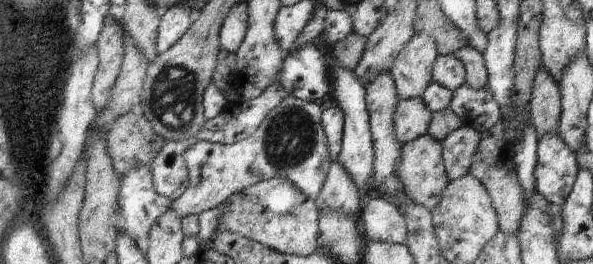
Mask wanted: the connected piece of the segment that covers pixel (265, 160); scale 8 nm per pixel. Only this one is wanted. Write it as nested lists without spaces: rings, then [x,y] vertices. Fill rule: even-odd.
[[[291,95],[274,107],[247,139],[237,143],[205,140],[195,143],[183,153],[188,171],[185,192],[172,201],[171,209],[180,217],[199,215],[220,206],[239,190],[269,178],[285,178],[314,200],[322,190],[332,159],[321,123],[321,106]]]

